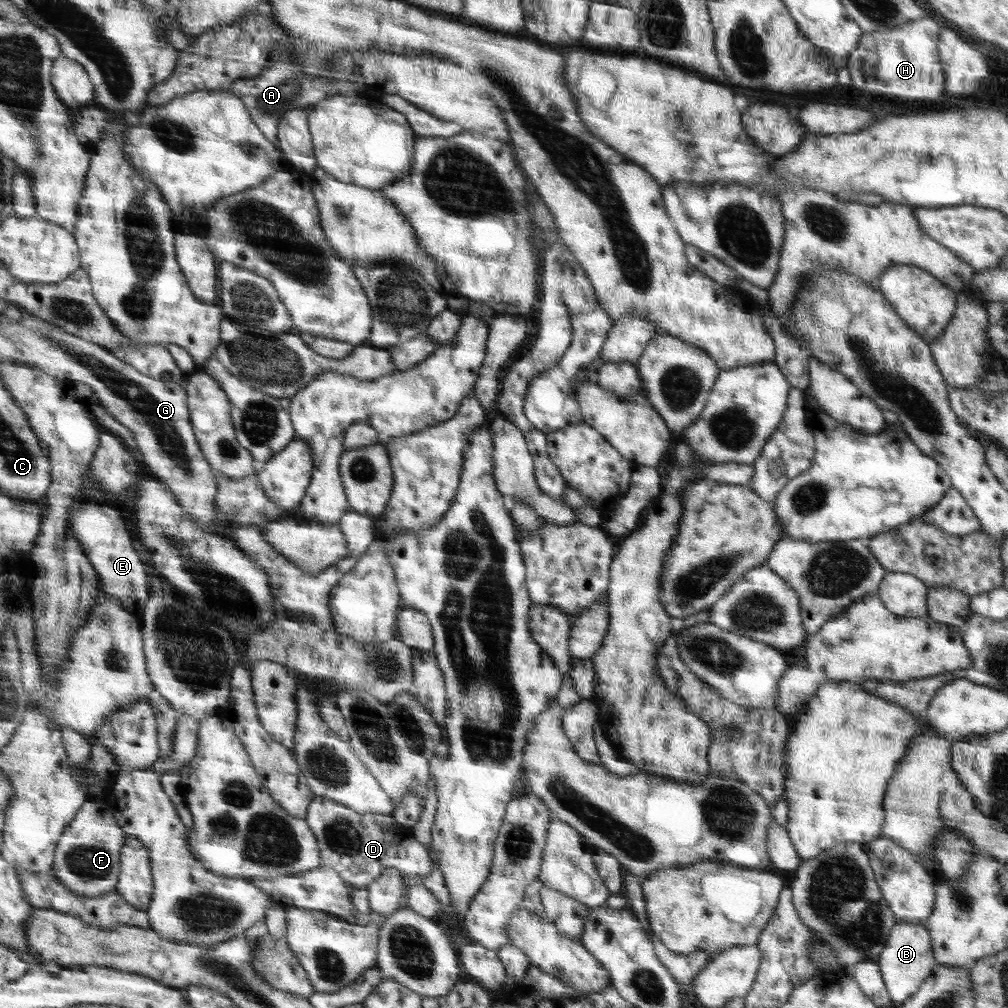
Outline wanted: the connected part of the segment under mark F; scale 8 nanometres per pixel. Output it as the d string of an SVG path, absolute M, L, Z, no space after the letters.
M90 799L59 842L54 874L79 895L96 897L116 891L122 874L122 850L129 835L117 821L110 802Z

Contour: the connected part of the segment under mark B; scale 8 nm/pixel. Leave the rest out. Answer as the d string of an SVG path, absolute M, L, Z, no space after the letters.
M898 923L892 928L888 936L888 943L884 946L877 962L884 980L884 985L890 998L896 1005L910 1000L919 992L923 983L938 969L934 948L930 948L930 934L924 924Z

